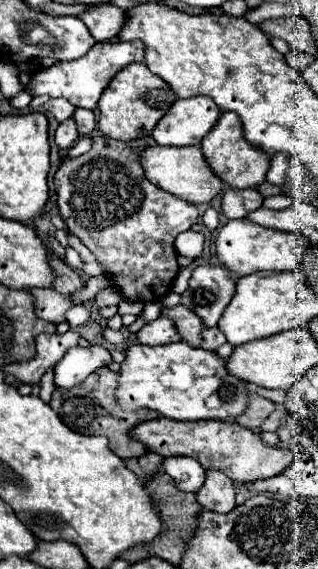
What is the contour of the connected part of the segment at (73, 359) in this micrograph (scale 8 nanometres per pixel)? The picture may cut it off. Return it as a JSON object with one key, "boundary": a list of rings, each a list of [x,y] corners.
{"boundary":[[[77,346],[69,350],[55,366],[55,384],[59,388],[73,388],[81,384],[91,372],[111,364],[111,354],[105,346]]]}

